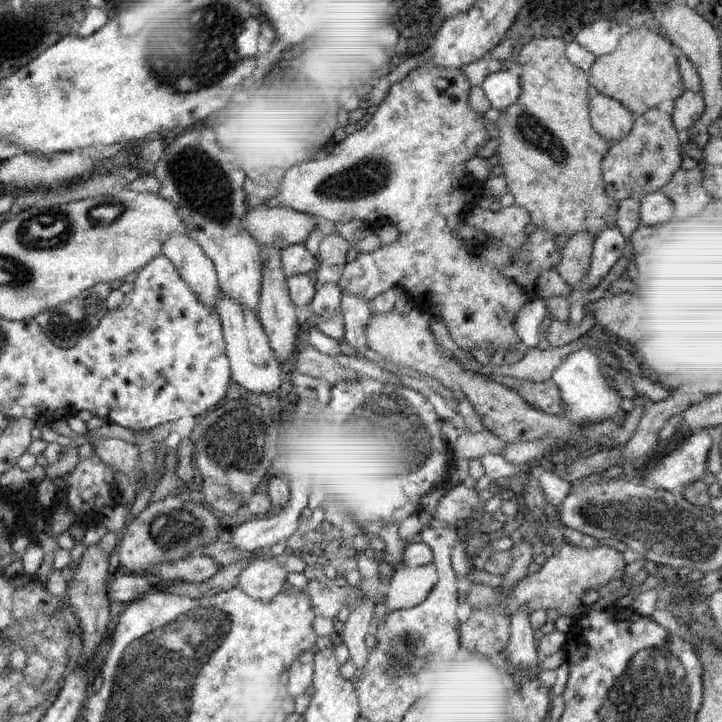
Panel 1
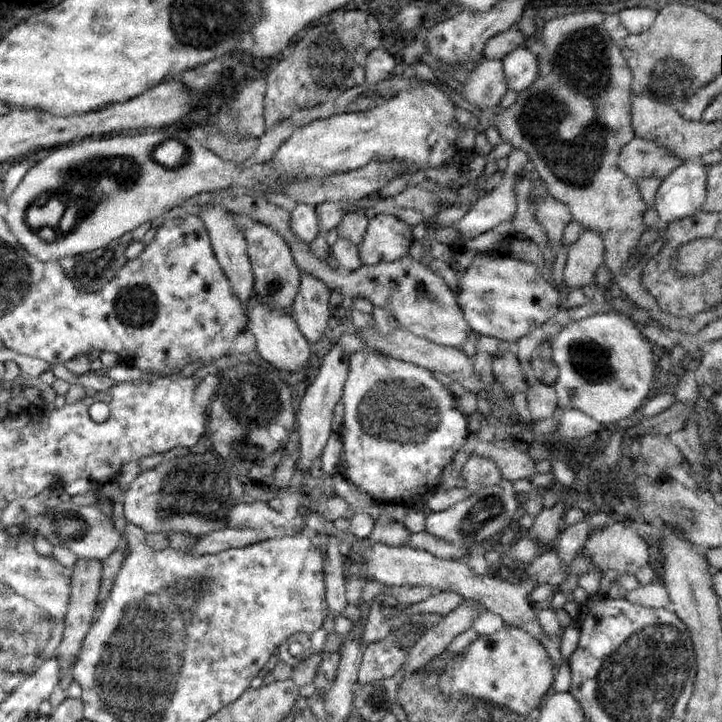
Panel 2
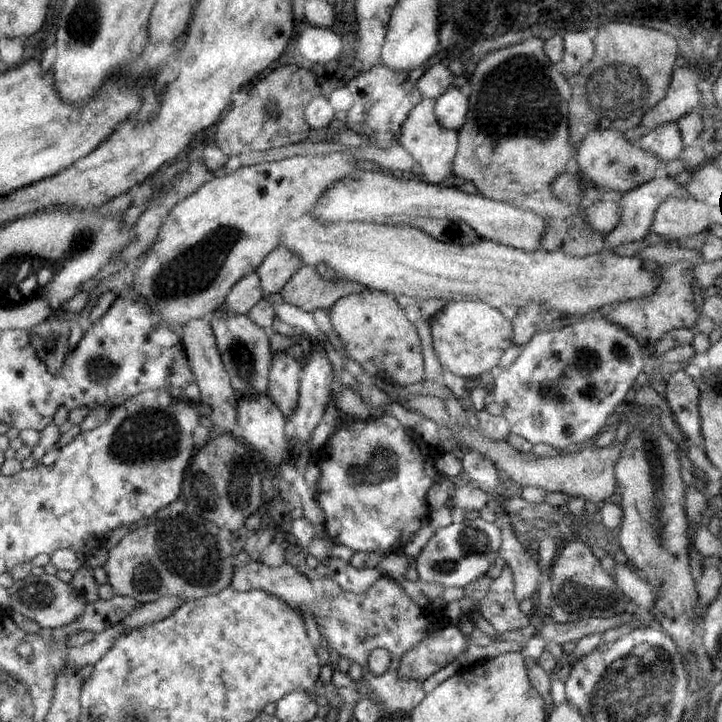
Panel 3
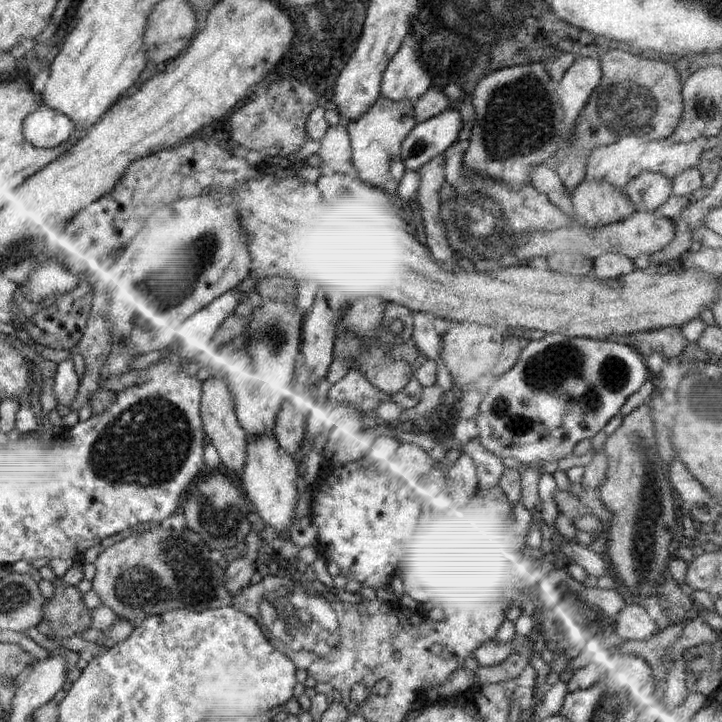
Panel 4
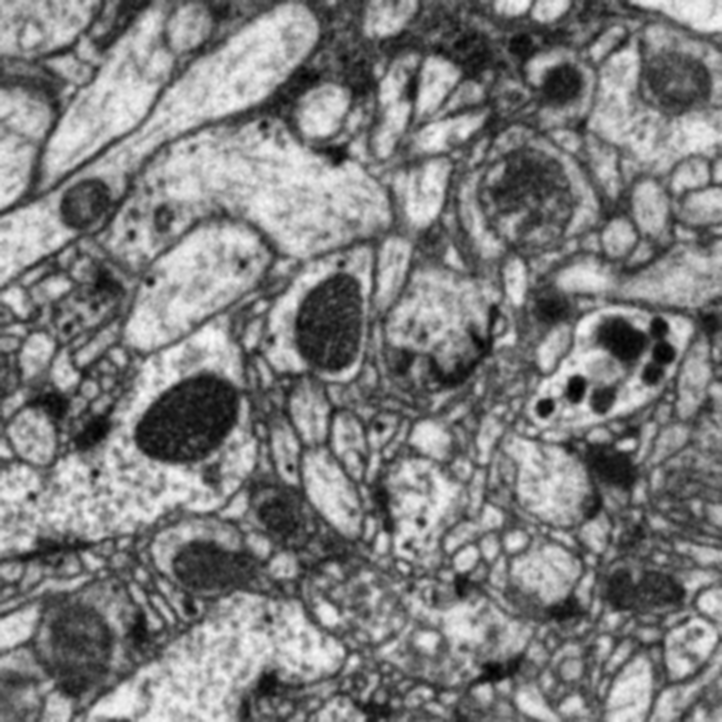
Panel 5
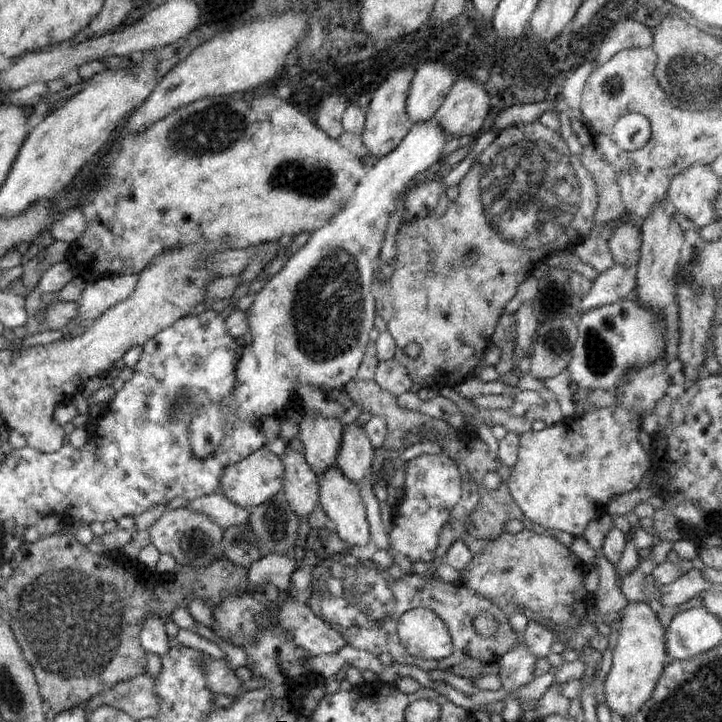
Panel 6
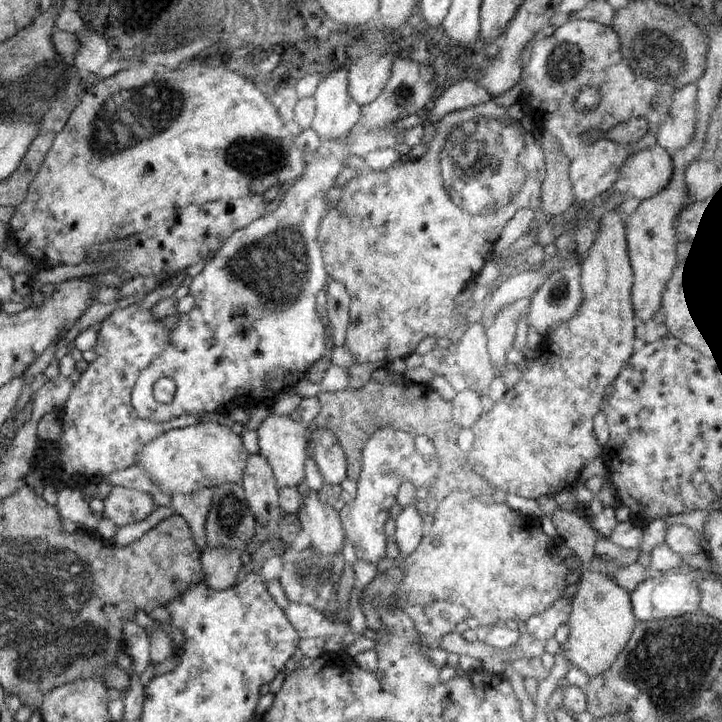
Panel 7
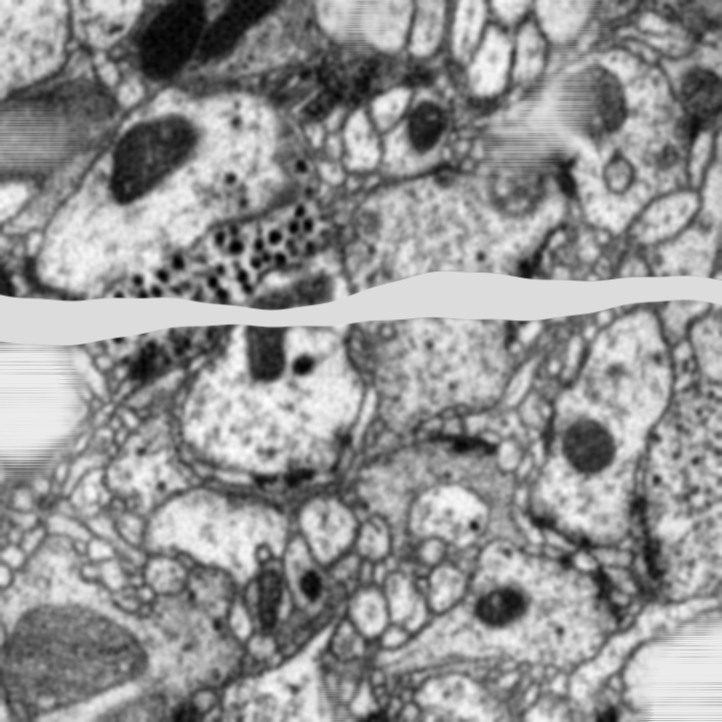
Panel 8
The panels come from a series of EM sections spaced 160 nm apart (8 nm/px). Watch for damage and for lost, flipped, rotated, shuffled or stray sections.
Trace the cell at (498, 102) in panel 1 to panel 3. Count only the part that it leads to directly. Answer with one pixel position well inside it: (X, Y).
(452, 109)

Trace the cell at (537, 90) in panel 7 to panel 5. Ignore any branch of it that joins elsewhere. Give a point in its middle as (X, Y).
(650, 142)

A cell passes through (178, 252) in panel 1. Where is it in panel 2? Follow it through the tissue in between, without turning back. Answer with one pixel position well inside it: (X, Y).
(230, 251)

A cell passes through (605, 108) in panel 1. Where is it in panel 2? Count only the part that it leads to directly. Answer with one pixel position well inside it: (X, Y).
(657, 123)

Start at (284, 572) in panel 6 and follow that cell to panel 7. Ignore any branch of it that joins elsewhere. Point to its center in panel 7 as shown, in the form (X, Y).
(222, 566)

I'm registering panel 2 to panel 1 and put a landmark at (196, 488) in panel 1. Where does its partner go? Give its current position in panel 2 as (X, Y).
(207, 439)

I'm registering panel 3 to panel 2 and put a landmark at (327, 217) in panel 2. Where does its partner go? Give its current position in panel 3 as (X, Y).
(285, 264)

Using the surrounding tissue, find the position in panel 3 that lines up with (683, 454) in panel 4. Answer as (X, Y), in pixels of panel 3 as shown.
(696, 427)

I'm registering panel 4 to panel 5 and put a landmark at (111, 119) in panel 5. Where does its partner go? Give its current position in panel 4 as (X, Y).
(60, 131)

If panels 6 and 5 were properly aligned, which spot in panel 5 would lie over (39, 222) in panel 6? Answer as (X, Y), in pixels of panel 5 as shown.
(31, 244)

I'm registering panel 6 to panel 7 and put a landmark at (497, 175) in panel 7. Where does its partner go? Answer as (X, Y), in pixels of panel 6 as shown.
(541, 204)

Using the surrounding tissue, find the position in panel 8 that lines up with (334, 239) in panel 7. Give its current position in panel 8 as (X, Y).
(371, 264)

